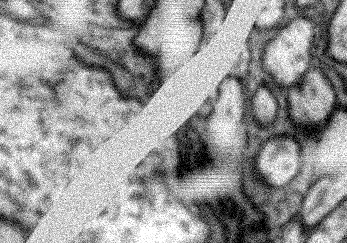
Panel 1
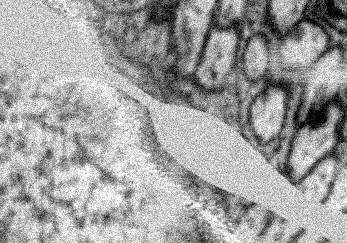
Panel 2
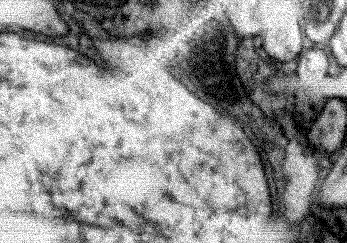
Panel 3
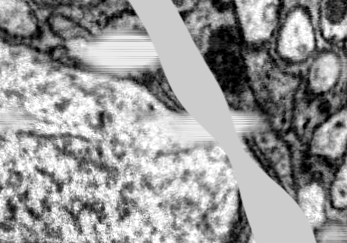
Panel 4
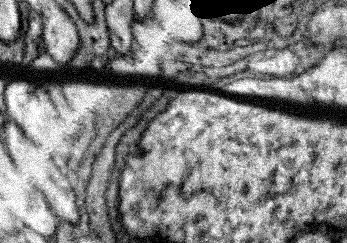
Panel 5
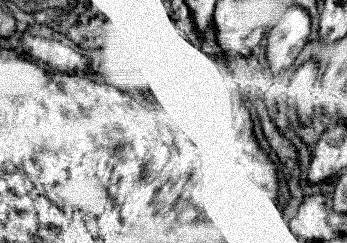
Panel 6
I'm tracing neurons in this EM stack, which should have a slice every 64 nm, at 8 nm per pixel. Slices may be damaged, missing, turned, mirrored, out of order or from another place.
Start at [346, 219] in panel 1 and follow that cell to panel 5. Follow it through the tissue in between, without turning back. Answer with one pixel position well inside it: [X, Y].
[27, 206]

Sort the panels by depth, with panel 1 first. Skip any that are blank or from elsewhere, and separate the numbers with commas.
1, 2, 5, 6, 4, 3

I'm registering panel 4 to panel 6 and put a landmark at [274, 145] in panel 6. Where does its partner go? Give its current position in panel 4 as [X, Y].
[257, 151]

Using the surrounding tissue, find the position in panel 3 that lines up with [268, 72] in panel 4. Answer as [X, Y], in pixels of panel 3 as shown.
[252, 77]

